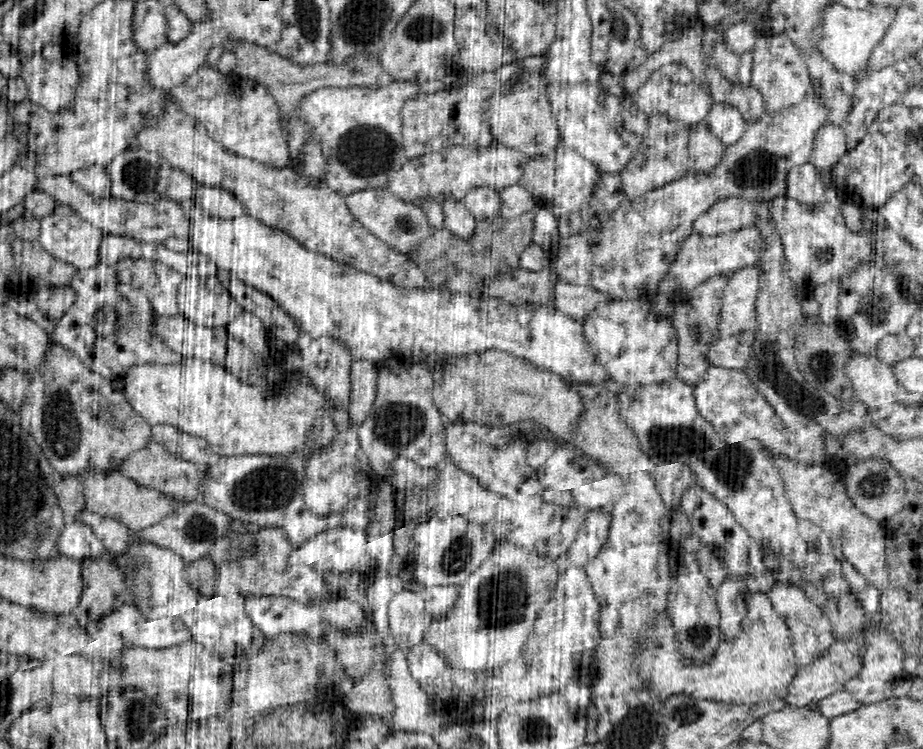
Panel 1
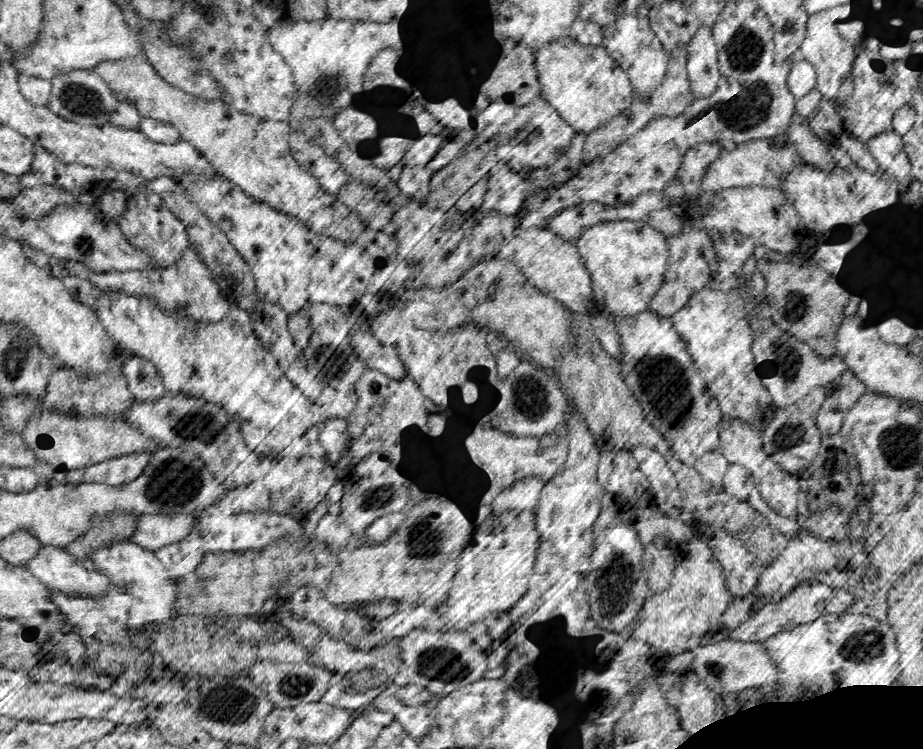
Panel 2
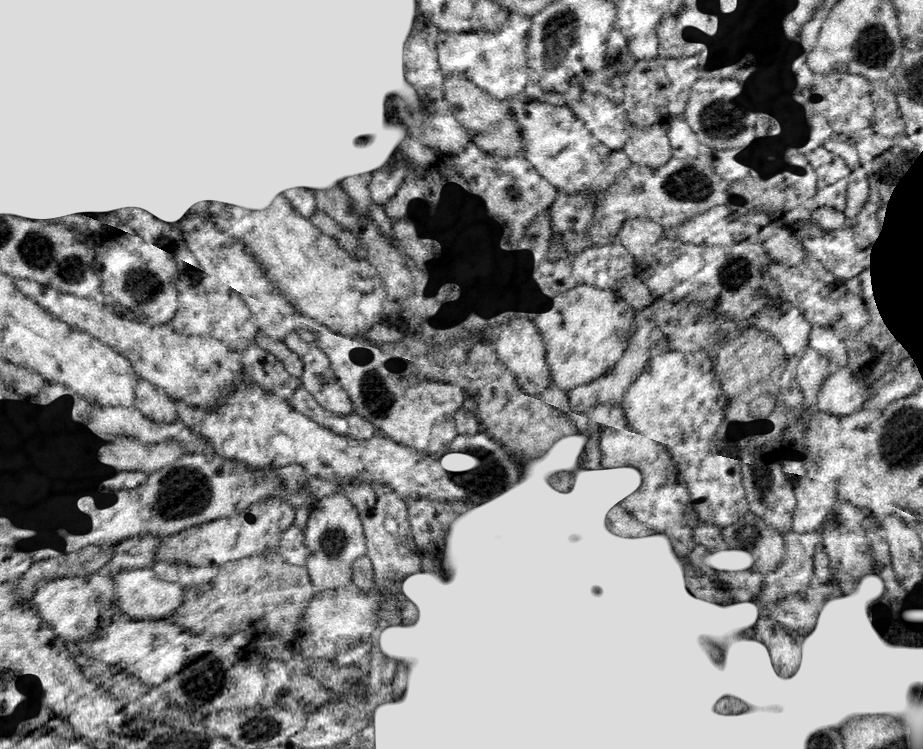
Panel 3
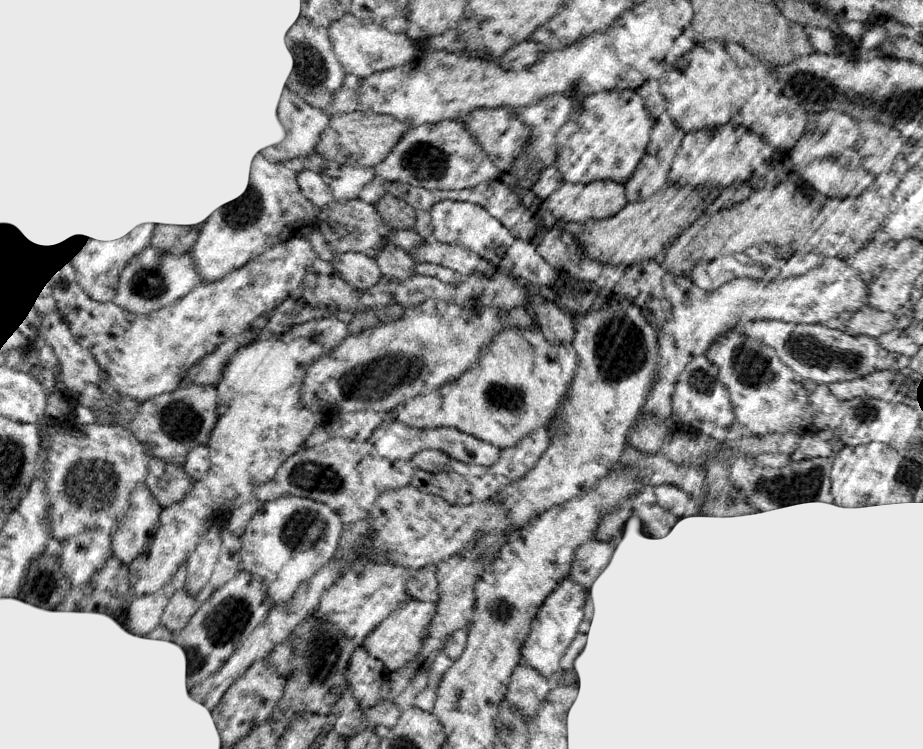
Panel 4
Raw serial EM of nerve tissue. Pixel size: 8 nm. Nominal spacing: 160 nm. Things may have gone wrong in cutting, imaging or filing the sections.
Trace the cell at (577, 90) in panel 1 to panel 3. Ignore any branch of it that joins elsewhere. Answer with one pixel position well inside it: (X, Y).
(572, 157)

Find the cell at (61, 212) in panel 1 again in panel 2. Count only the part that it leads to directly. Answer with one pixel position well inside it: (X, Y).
(8, 150)

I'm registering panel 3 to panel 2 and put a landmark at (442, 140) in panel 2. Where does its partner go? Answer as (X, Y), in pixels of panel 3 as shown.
(418, 166)

